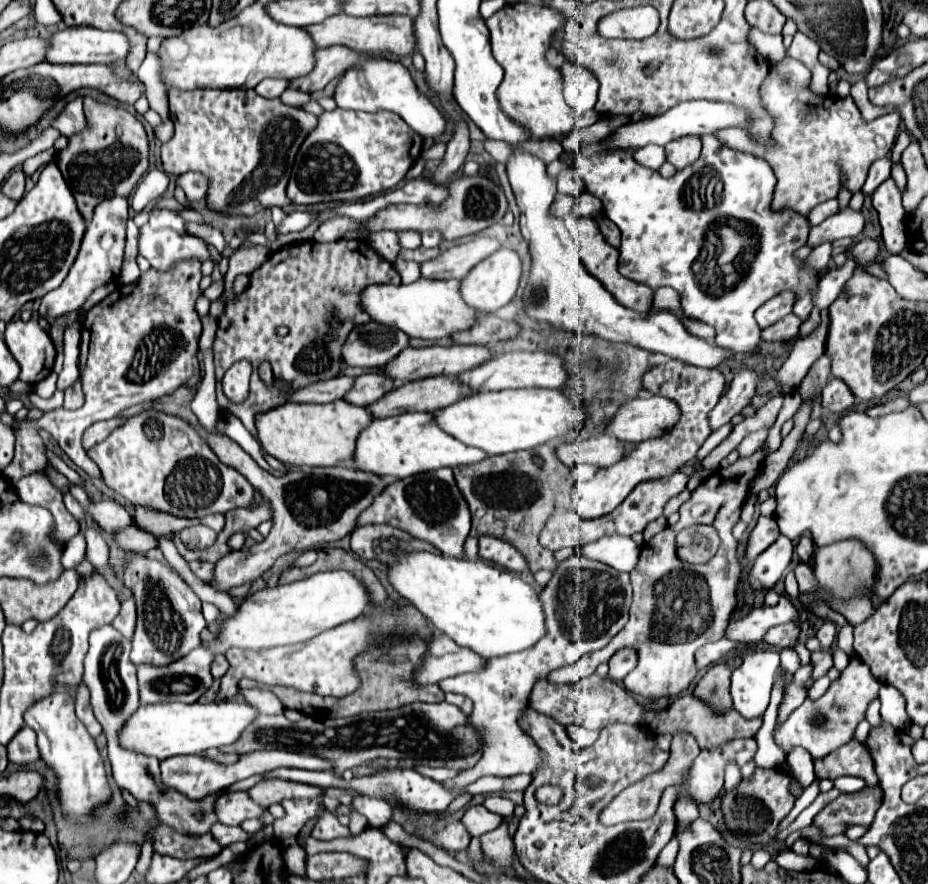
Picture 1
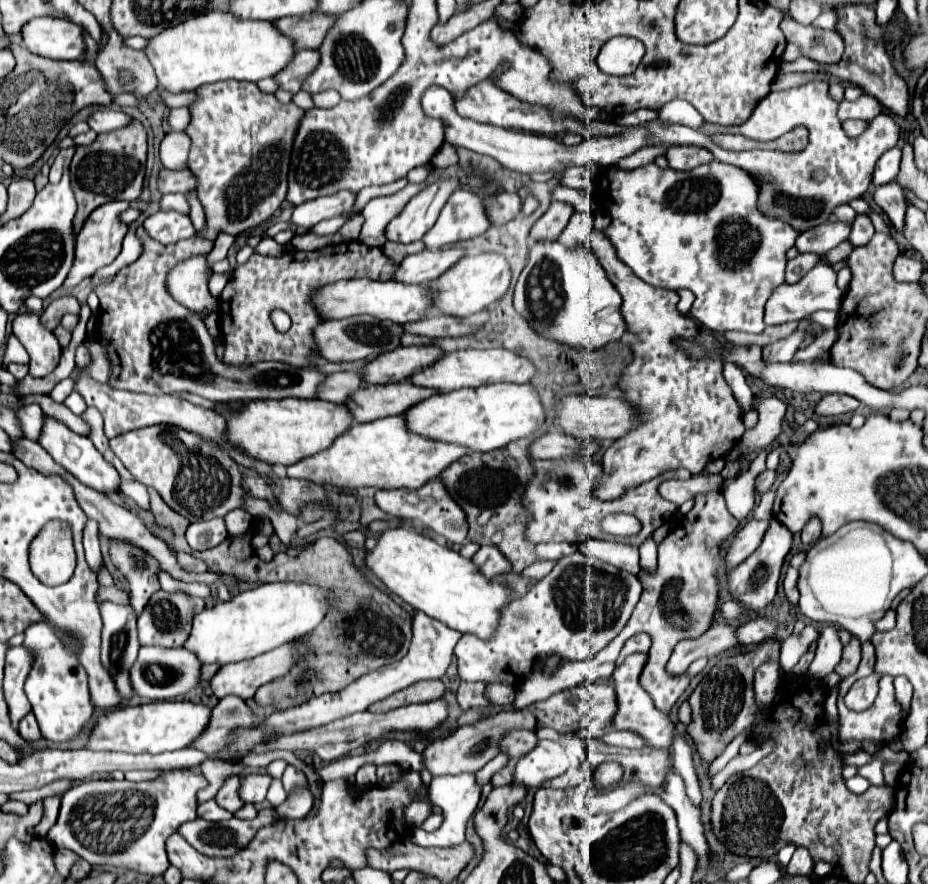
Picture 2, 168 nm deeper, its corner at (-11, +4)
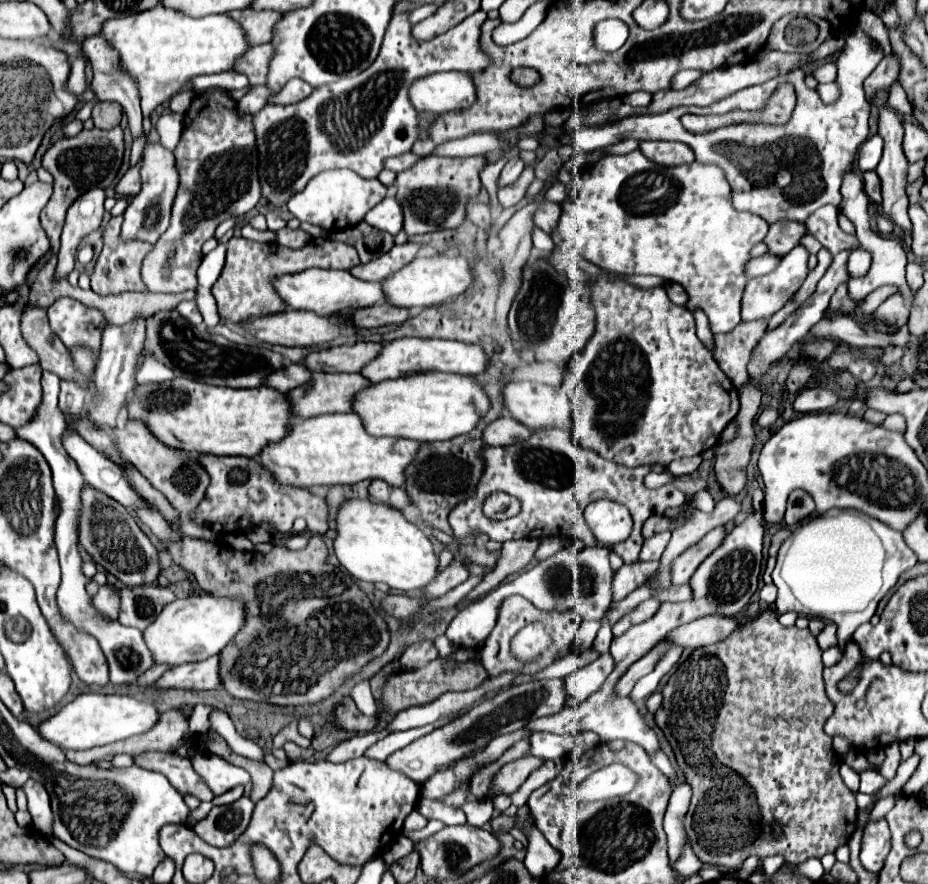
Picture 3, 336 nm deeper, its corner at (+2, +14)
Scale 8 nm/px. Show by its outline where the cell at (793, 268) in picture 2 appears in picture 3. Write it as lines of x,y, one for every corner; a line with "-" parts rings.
764,254
764,256
758,256
754,260
750,260
746,264
746,274
750,278
756,278
756,276
764,276
768,272
772,272
776,268
776,264
780,264
782,256
772,256
772,254

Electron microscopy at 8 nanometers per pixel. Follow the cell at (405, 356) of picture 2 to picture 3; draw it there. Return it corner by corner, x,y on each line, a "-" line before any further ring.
358,342
352,346
328,348
322,352
312,352
306,358
306,366
312,372
360,372
370,360
378,356
382,344

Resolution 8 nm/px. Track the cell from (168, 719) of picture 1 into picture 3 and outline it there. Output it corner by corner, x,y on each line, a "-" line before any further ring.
80,694
66,704
58,714
38,726
38,732
56,746
70,750
88,750
94,746
106,746
130,736
144,734
156,726
160,710
154,702
138,700
132,696
104,696
104,694

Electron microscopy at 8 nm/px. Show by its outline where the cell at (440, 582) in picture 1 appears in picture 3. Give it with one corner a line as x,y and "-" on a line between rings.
372,500
344,502
338,514
338,538
334,540
338,562
358,580
384,582
396,592
408,594
410,590
424,590
440,574
438,554
430,538
410,524
400,510
394,510

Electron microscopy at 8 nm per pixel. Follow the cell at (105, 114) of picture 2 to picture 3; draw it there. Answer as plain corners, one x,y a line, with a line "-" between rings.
96,102
92,108
92,122
96,128
110,130
120,124
122,106
116,102

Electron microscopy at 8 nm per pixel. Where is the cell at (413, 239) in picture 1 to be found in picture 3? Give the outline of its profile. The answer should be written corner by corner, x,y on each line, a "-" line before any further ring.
386,196
380,204
376,204
364,218
364,222
368,222
370,226
390,232
390,234
398,234
404,226
404,214
400,208
400,202
394,196

